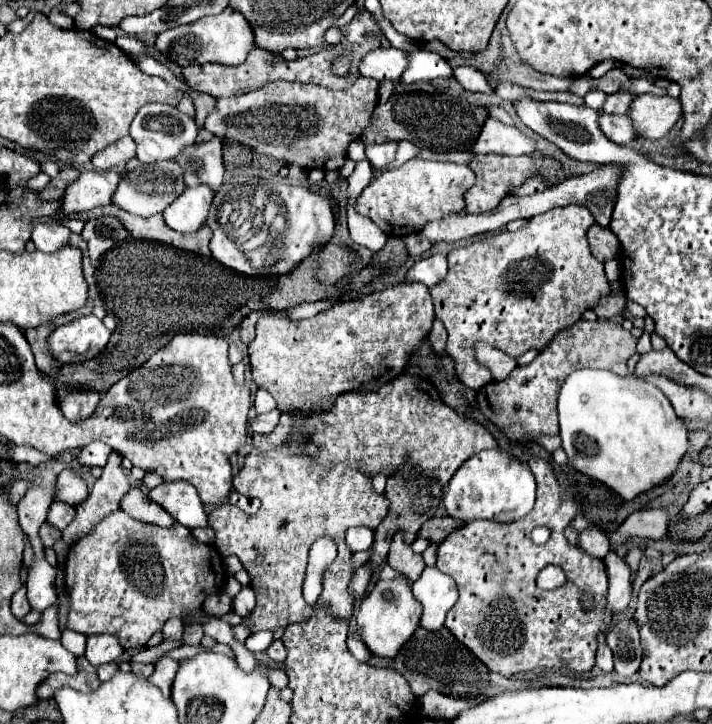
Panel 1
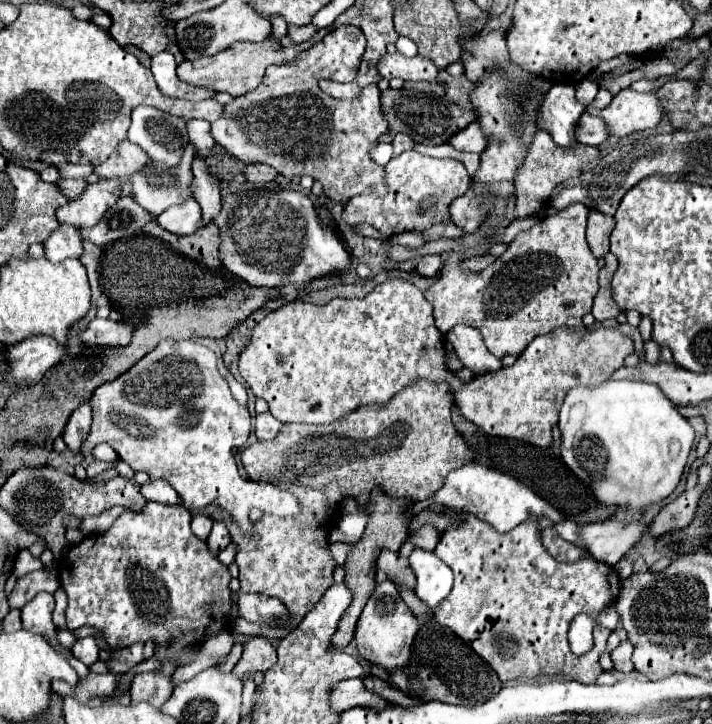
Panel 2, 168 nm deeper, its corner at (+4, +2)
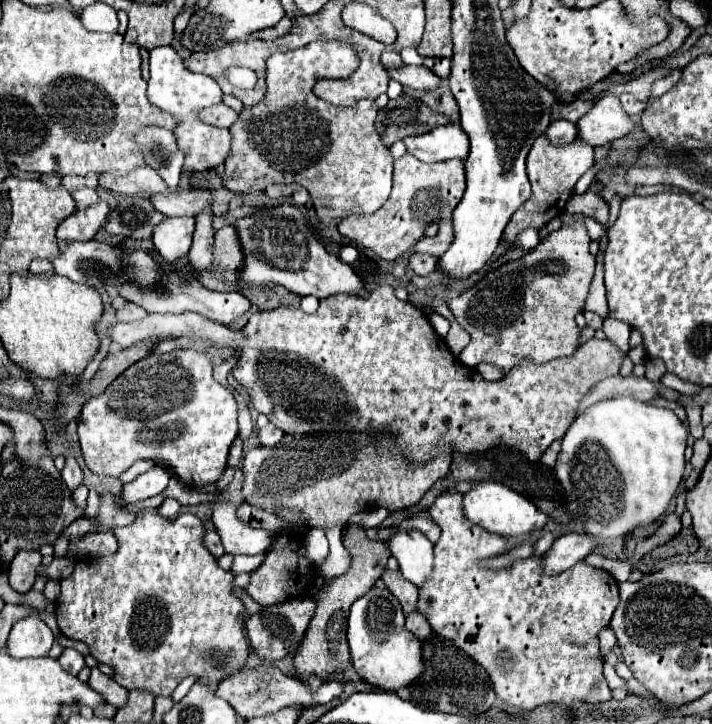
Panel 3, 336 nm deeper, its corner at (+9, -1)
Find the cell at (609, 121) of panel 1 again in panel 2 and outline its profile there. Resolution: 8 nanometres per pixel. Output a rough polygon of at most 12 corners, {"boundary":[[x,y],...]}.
{"boundary":[[589,113],[577,123],[577,141],[601,145],[609,137],[605,123]]}

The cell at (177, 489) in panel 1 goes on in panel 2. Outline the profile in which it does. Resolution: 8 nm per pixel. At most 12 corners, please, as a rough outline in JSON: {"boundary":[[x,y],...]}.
{"boundary":[[149,479],[141,485],[147,501],[177,505],[177,491],[165,479]]}

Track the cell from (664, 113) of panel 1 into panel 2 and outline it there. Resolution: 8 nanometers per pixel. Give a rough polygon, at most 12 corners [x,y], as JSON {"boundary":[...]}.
{"boundary":[[623,89],[605,119],[609,135],[653,129],[663,109],[655,93]]}

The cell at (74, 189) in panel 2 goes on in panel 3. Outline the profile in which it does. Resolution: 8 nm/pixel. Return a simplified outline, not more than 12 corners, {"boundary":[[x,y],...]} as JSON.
{"boundary":[[92,188],[72,190],[78,208],[96,204],[100,200]]}

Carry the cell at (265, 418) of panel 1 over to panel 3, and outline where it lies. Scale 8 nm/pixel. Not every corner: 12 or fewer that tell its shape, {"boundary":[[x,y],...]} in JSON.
{"boundary":[[270,422],[258,430],[262,446],[274,446],[284,432]]}

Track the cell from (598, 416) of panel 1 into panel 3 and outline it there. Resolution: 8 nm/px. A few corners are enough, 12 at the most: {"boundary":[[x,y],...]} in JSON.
{"boundary":[[614,396],[554,466],[566,508],[608,540],[664,514],[688,430]]}

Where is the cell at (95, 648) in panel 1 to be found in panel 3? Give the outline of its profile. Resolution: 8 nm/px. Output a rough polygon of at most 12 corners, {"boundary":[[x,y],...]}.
{"boundary":[[64,648],[58,662],[74,676],[86,666],[84,656]]}

